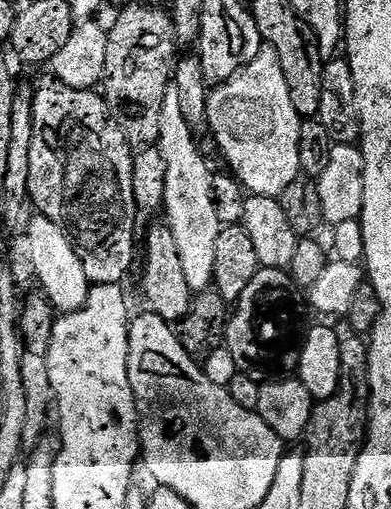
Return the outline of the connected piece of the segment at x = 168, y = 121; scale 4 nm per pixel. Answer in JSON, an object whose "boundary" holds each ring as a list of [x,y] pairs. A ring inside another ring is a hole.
{"boundary":[[[175,84],[167,88],[165,103],[161,111],[161,127],[157,148],[163,153],[165,167],[164,199],[162,208],[167,213],[165,223],[173,231],[177,251],[181,251],[181,267],[185,270],[185,283],[189,283],[192,294],[200,295],[212,288],[213,259],[216,258],[217,235],[221,228],[214,199],[213,170],[199,154],[196,134],[181,115],[181,95]]]}

